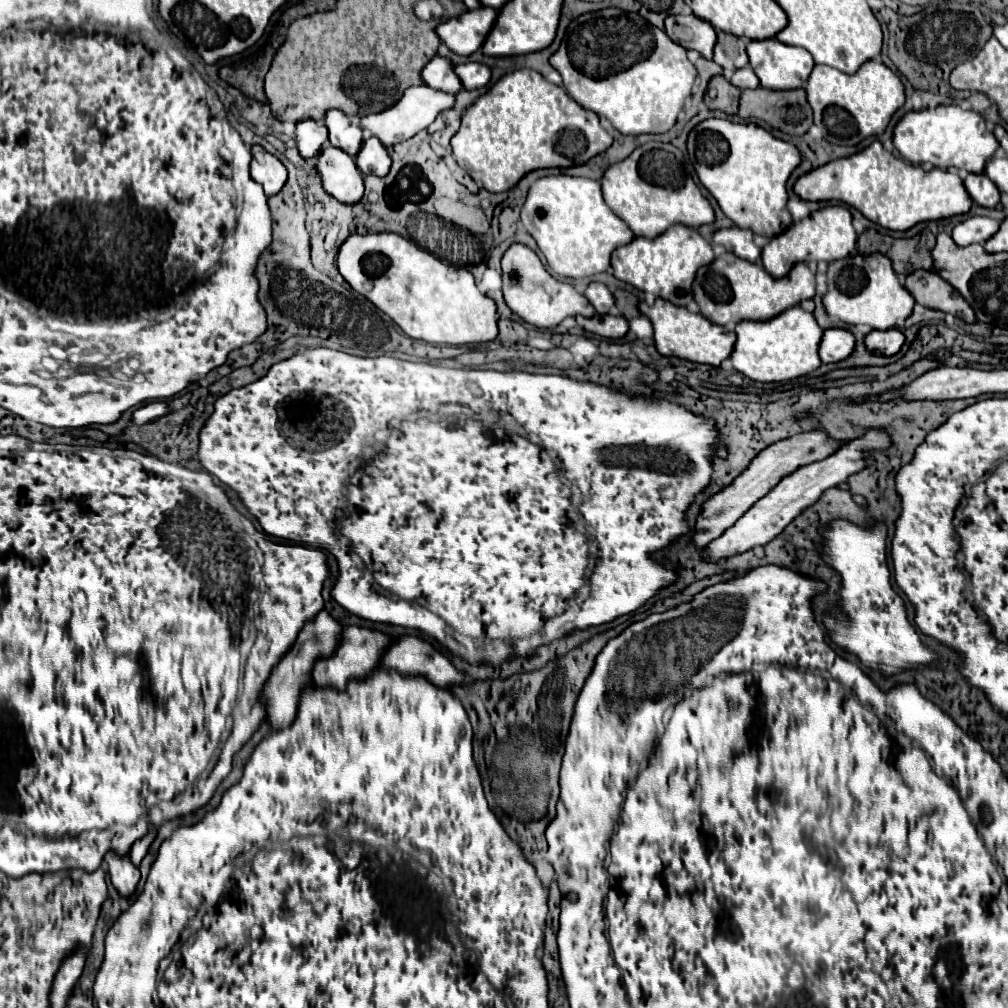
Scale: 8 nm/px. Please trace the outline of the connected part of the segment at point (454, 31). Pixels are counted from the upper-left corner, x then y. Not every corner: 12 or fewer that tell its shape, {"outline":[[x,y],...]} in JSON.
{"outline":[[494,8],[440,22],[436,34],[454,54],[470,56],[496,20]]}

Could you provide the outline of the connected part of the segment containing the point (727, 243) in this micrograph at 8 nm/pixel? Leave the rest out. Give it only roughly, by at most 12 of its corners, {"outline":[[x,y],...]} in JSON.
{"outline":[[722,228],[712,242],[748,262],[760,258],[750,230]]}

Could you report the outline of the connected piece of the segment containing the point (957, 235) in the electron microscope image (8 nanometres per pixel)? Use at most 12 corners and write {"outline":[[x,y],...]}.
{"outline":[[972,216],[954,226],[958,246],[982,244],[998,230],[998,222]]}

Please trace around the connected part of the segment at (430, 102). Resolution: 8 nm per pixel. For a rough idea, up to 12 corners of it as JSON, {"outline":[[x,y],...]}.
{"outline":[[406,88],[384,112],[360,118],[384,146],[428,128],[454,94]]}

